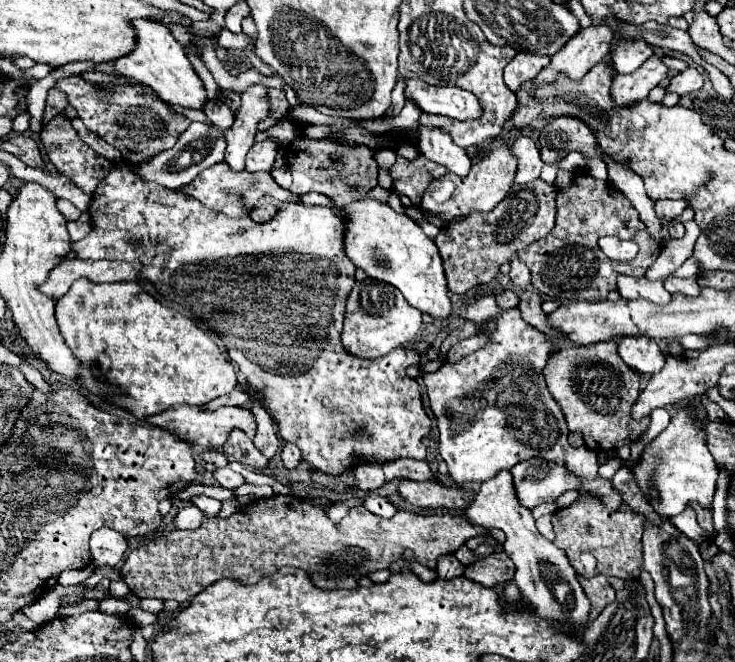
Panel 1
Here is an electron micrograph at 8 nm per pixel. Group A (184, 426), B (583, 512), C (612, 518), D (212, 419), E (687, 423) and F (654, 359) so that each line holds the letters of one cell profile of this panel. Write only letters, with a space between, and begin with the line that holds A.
A D
B C
E
F

